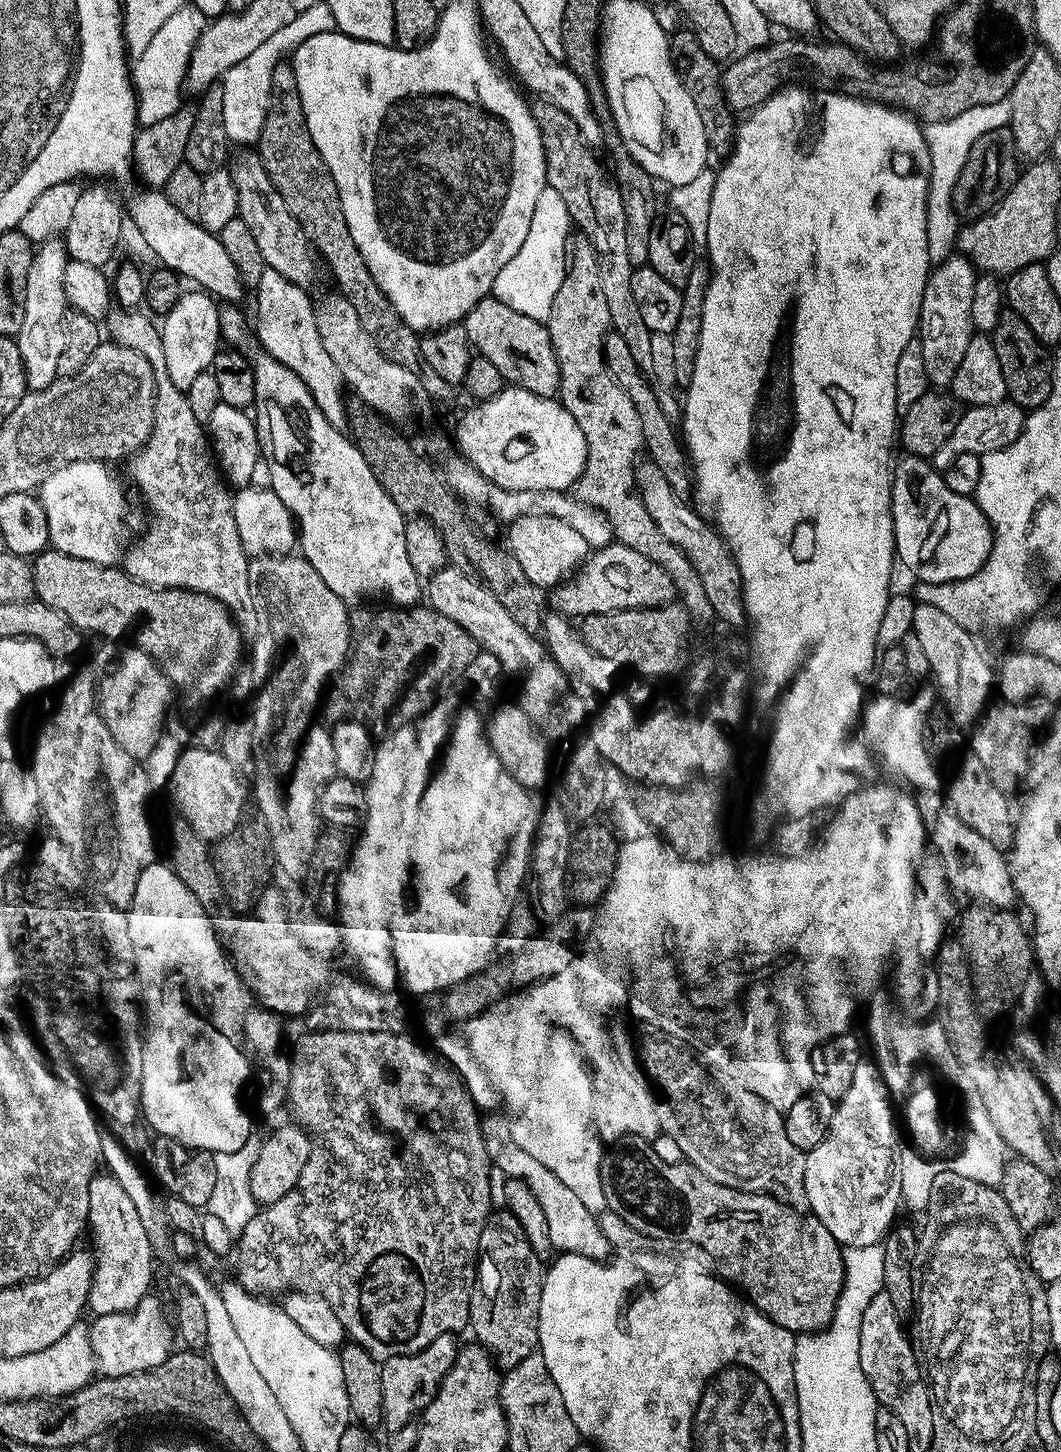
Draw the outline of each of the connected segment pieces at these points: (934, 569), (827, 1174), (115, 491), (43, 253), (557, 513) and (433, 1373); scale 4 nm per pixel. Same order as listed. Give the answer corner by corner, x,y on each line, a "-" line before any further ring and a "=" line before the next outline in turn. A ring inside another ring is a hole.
901,455
892,474
892,529
899,563
905,564
925,584
949,584
974,575
986,562
992,549
992,526
972,496
954,494
943,475
922,456
=
862,1062
858,1066
858,1070
854,1072
854,1082
850,1082
850,1090
846,1090
846,1094
841,1100
835,1101
835,1105
834,1118
830,1118
827,1134
822,1138
822,1142
818,1142
818,1146
811,1148
805,1155
804,1198
807,1207
812,1207
809,1208
811,1215
815,1216
818,1222
822,1222
822,1226
826,1226
826,1230
830,1230
832,1237
844,1248
849,1248
850,1246
870,1246
884,1240
886,1233
894,1222
892,1218
896,1212
896,1203
899,1205
902,1200
898,1183
898,1120
894,1115
892,1098
888,1094
888,1087
879,1067
872,1062
=
79,460
54,470
40,483
38,495
46,514
48,543
70,558
116,566
121,563
128,500
120,480
102,460
=
51,238
33,251
30,270
26,270
22,330
14,337
24,367
24,383
33,392
50,386
58,378
58,357
64,345
64,318
69,311
62,274
69,256
63,239
=
475,470
455,474
454,481
456,481
457,485
455,484
455,487
461,497
480,495
488,503
489,510
498,519
504,520
503,522
514,521
520,516
542,514
566,522
566,526
570,526
570,530
578,530
578,534
582,534
582,538
586,538
589,549
595,550
613,543
614,537
608,515
602,510
593,508
591,504
585,504
583,500
567,491
551,492
548,489
541,492
527,492
526,490
511,492
510,490
497,488
=
450,1332
442,1333
434,1342
411,1356
392,1356
380,1364
382,1378
382,1424
391,1430
410,1423
417,1414
423,1413
425,1406
436,1397
440,1383
452,1368
458,1351
457,1337

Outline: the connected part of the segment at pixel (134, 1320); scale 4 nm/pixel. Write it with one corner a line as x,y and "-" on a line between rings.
153,1294
144,1295
136,1308
128,1312
96,1316
88,1324
88,1337
92,1359
101,1377
138,1374
142,1370
150,1370
168,1359
174,1348
173,1325
164,1321
160,1300

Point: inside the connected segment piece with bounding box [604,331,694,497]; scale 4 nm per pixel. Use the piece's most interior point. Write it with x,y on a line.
664,449

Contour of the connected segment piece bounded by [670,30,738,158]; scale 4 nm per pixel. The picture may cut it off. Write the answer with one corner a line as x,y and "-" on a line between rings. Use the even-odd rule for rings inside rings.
690,30
676,33
673,31
670,36
670,47
672,62
676,66
676,71
682,74
684,89
690,94
690,98
694,98
694,106
698,106
698,118
702,118
709,149
715,155
717,152
720,158
727,157
731,153
738,124
732,109
724,102
724,91
720,85
721,65
712,60
710,54
702,50
702,46
698,46
696,35

